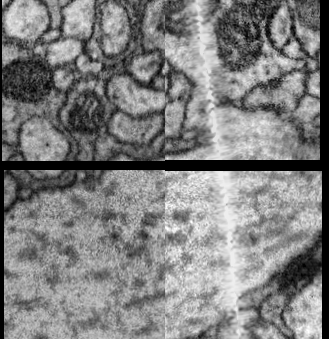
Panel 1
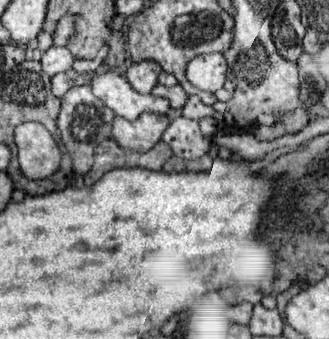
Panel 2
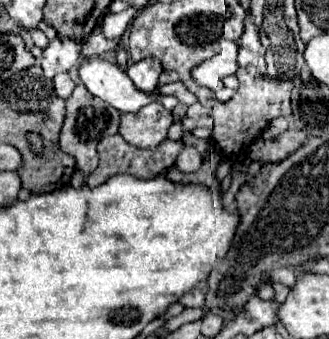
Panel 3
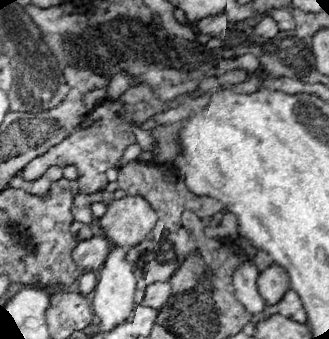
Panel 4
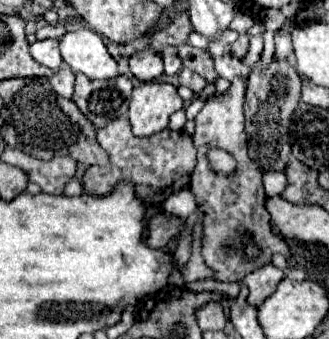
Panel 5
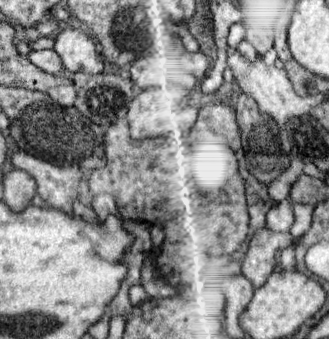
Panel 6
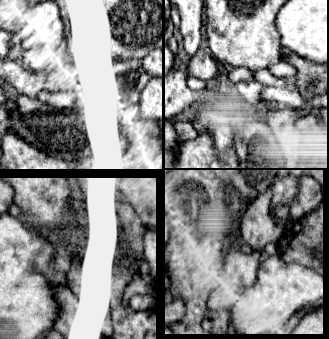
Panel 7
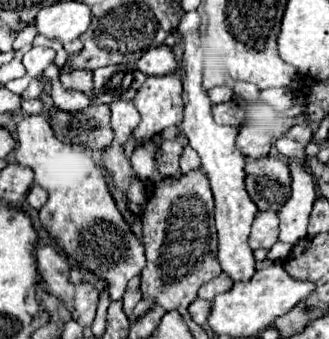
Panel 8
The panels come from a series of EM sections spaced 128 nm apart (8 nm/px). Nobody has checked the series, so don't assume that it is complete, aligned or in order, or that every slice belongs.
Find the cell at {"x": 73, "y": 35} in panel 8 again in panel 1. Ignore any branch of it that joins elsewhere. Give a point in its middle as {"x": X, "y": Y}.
{"x": 140, "y": 101}

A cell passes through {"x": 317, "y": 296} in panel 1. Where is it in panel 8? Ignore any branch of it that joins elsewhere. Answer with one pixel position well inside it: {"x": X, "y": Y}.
{"x": 248, "y": 308}

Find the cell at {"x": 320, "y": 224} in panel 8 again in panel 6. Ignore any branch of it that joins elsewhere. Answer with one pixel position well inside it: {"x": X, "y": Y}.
{"x": 309, "y": 190}

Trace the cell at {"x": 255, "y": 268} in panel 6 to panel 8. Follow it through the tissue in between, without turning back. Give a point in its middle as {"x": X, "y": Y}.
{"x": 265, "y": 232}

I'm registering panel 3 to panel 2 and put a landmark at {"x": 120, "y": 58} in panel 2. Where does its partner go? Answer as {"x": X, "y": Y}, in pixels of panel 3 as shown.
{"x": 121, "y": 58}

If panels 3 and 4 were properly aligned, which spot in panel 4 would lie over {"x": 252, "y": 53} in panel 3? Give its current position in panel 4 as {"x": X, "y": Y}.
{"x": 22, "y": 173}

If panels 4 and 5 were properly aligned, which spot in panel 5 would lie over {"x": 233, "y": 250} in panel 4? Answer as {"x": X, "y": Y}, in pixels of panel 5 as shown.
{"x": 53, "y": 169}

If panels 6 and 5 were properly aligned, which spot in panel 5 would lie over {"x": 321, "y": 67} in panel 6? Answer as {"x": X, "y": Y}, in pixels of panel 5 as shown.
{"x": 323, "y": 70}

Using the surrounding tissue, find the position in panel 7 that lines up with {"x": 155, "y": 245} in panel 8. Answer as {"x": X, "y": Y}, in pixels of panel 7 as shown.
{"x": 172, "y": 240}

